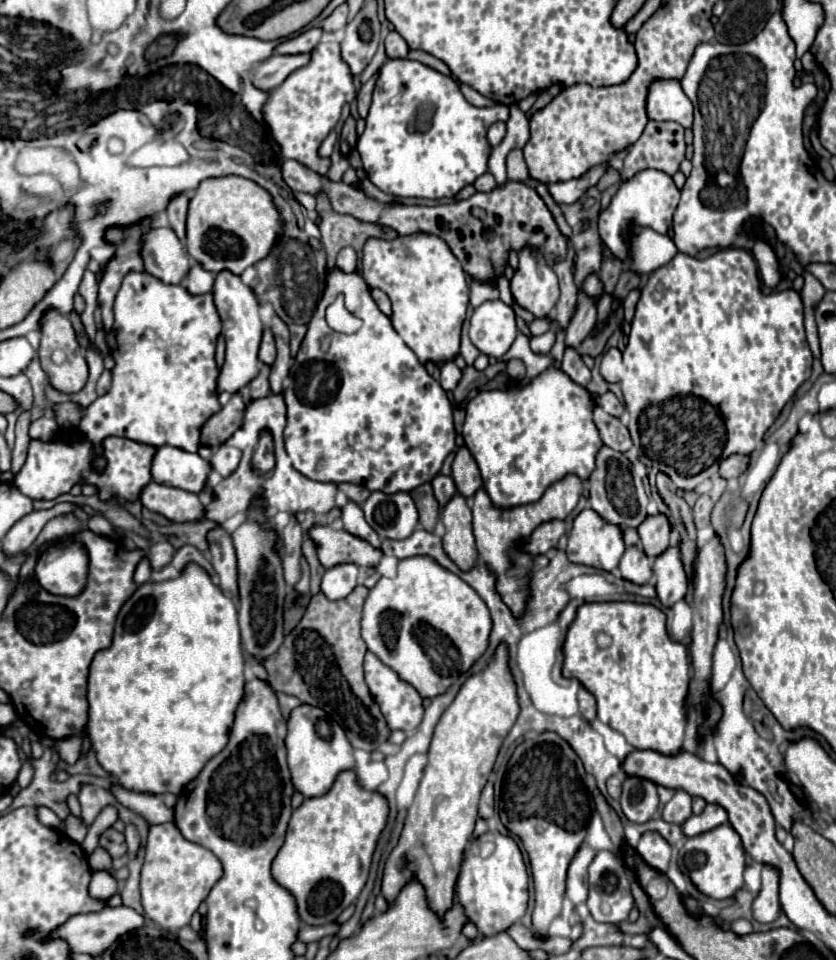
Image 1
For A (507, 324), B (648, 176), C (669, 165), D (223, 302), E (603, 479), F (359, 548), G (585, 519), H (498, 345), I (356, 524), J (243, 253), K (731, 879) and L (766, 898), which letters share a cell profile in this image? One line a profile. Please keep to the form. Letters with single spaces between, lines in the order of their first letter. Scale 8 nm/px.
A H
B
C
D
E
F
G
I
J
K
L

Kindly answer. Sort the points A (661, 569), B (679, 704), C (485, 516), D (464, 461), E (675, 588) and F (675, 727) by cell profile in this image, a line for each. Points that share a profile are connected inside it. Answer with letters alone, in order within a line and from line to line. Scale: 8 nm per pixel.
A E
B F
C
D

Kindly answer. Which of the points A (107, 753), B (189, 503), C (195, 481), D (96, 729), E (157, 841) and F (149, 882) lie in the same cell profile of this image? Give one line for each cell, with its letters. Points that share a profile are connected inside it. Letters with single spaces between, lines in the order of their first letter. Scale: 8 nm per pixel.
A D
B
C
E F

